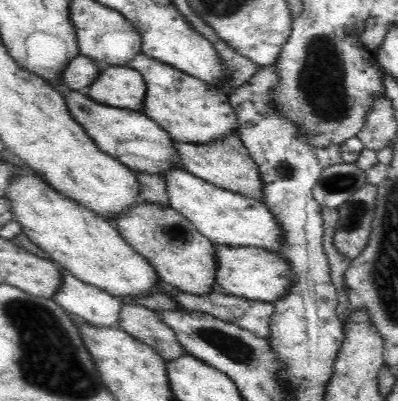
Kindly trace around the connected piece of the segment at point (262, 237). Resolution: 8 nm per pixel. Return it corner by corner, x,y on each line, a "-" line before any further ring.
182,167
167,171
161,177
166,184
170,207
190,221
210,242
280,252
282,229
262,201
206,183

